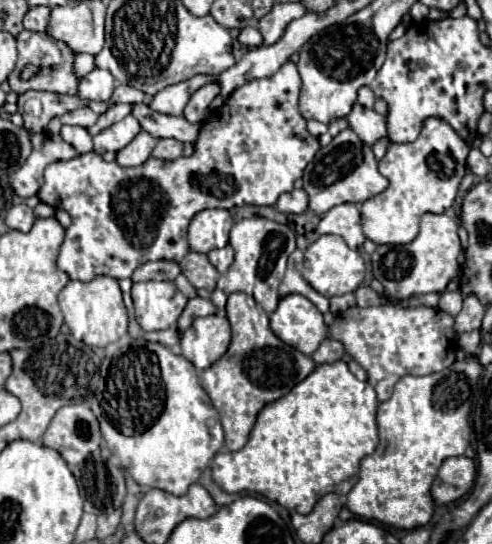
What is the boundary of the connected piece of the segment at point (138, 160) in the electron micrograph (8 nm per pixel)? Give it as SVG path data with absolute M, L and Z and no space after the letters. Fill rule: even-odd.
M140 131L130 145L126 145L122 151L116 153L116 163L120 167L138 167L146 163L146 159L152 155L154 145L156 145L156 139L146 131Z

